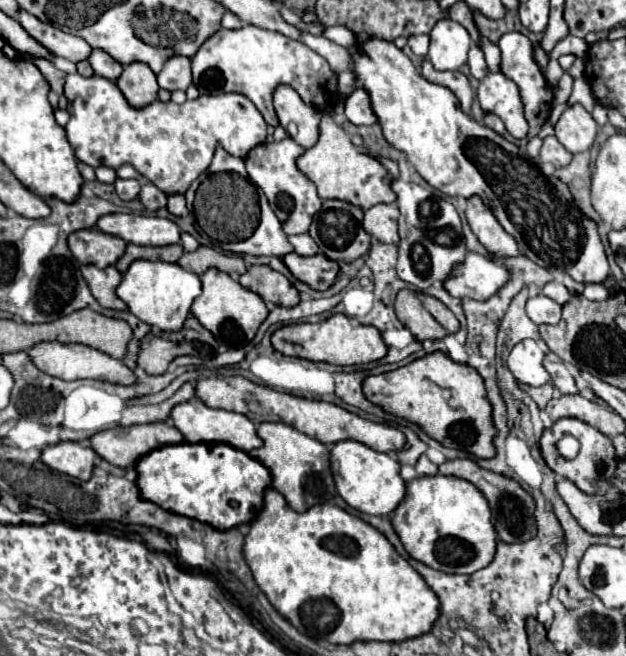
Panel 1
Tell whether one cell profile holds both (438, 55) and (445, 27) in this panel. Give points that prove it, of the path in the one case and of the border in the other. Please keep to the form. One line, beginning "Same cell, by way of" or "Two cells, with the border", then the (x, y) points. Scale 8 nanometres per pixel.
Same cell, by way of (442, 41)

